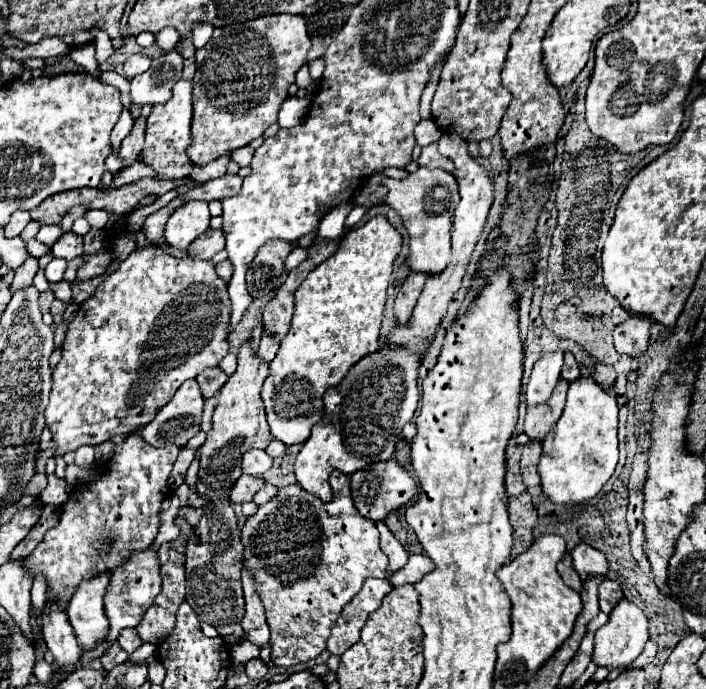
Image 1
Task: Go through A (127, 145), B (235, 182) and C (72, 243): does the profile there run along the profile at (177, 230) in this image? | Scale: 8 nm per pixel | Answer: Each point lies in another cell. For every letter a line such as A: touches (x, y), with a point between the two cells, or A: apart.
A: apart
B: touches (199, 200)
C: apart

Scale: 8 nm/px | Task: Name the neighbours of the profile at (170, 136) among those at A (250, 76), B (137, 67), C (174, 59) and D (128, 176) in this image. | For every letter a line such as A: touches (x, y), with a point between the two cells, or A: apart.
A: touches (190, 124)
B: apart
C: touches (171, 94)
D: touches (151, 166)

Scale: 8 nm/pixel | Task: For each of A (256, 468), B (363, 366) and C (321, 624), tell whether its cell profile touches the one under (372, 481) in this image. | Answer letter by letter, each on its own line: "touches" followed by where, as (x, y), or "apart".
A: apart
B: touches (370, 466)
C: touches (354, 504)

